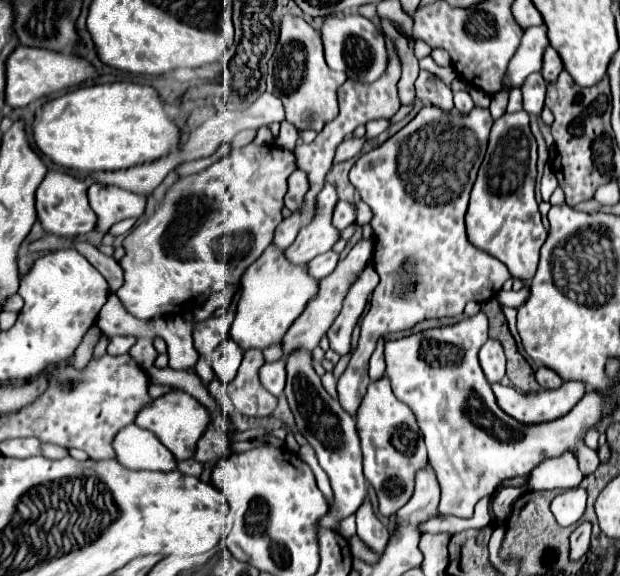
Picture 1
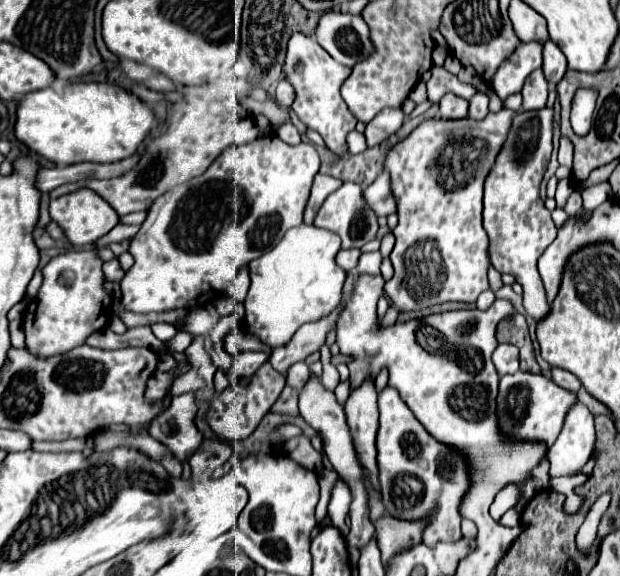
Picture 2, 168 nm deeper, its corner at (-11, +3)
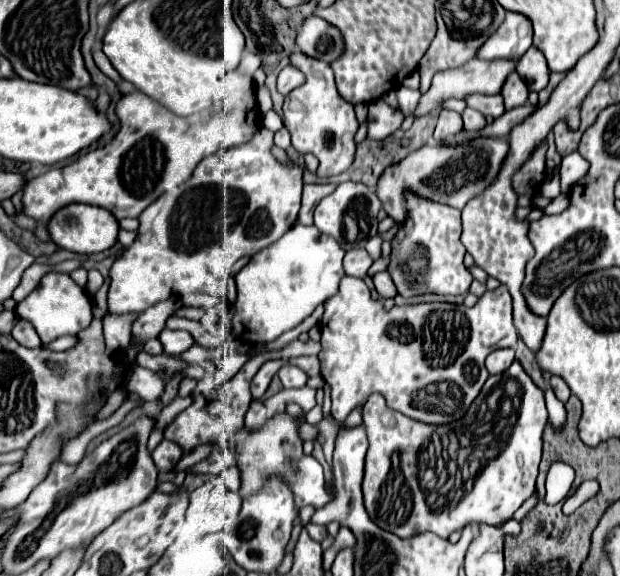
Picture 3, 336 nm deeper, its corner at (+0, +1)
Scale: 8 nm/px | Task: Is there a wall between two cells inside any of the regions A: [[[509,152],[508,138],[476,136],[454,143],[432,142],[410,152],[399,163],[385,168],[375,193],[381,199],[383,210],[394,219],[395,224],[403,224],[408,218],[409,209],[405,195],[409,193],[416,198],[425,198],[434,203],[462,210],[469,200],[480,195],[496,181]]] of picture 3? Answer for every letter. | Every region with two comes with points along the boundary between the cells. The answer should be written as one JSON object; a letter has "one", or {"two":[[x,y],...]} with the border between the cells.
{"A":"one"}

